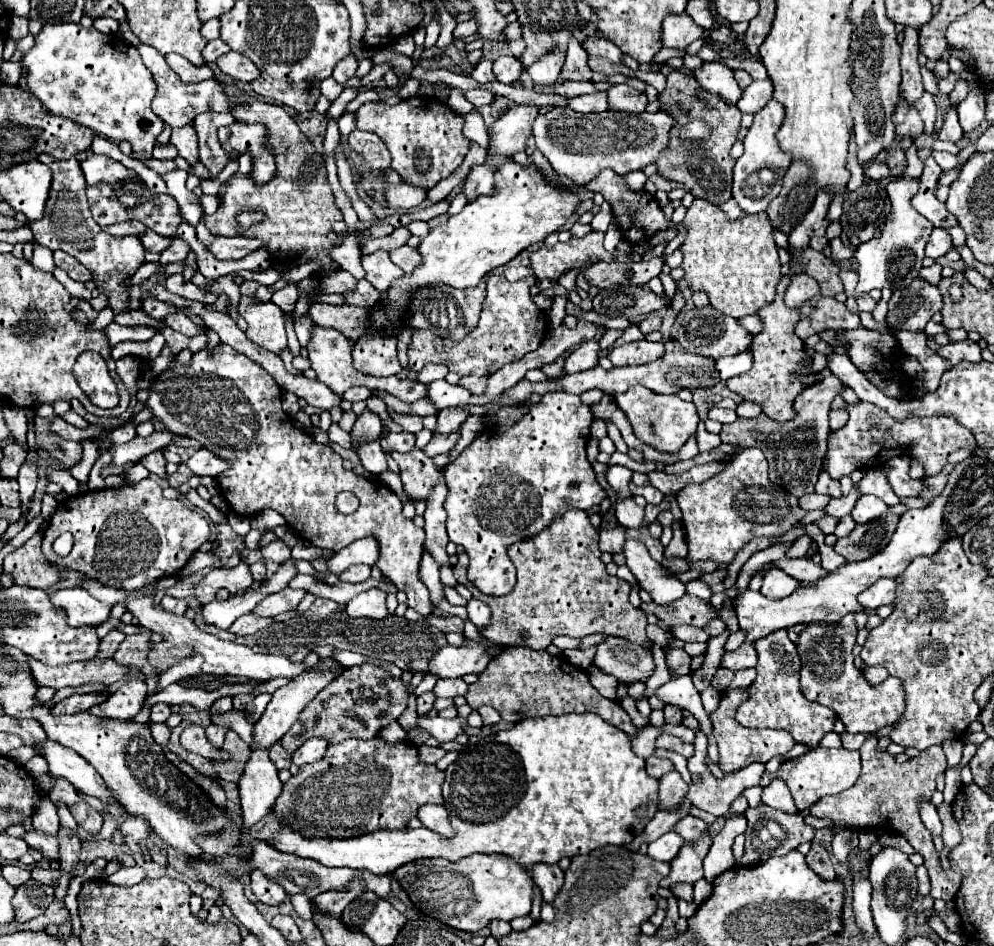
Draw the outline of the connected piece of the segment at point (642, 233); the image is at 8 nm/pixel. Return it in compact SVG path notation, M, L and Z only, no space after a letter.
M603 169L603 171L601 171L593 181L589 181L585 187L587 187L589 191L593 191L593 193L601 193L601 195L611 203L613 213L615 213L615 217L617 217L617 223L619 223L619 227L621 227L621 231L623 231L623 237L625 237L627 241L631 241L631 243L645 243L645 241L649 241L657 231L665 229L665 225L667 225L665 215L663 215L661 207L657 205L657 201L655 201L649 193L645 193L645 191L629 191L629 189L625 187L623 179L621 179L617 173L613 173L611 169Z

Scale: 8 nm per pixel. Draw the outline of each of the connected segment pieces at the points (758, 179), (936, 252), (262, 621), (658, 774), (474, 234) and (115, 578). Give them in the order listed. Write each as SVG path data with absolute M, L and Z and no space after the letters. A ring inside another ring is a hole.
M771 99L759 113L755 113L753 125L751 125L747 137L743 139L745 153L737 159L735 173L733 173L733 199L739 203L739 207L745 213L765 211L769 201L773 201L781 191L781 179L791 163L791 155L783 153L775 139L775 133L777 133L779 125L783 123L783 117L785 117L783 105L779 105L777 101Z
M935 227L935 229L931 231L929 241L927 241L925 255L931 257L931 259L939 259L939 257L943 257L949 249L953 249L953 245L951 245L951 235L949 235L945 229Z
M249 613L249 615L243 615L239 617L233 625L231 625L231 633L235 635L249 635L249 633L257 633L265 627L269 627L273 621L273 617L265 619L265 617L255 617L255 613Z
M651 755L645 763L647 763L647 773L649 773L651 777L655 777L655 779L661 779L661 777L667 775L669 771L673 771L673 763L671 763L671 761L659 759L659 757L655 757L655 755Z
M507 161L499 167L495 173L495 189L497 193L483 195L473 203L467 203L461 213L451 215L445 223L433 227L429 235L423 237L417 247L421 263L411 273L395 279L381 295L381 301L367 309L369 333L397 337L409 327L409 305L417 289L431 285L449 285L455 289L475 287L495 267L509 263L529 245L559 231L579 203L579 195L575 191L551 187L539 169L521 167L515 161Z
M143 479L133 485L77 493L59 503L43 533L43 555L47 561L81 571L103 581L103 585L139 591L157 579L179 575L205 541L209 541L205 517L179 499L165 499L157 481ZM61 531L71 531L75 537L73 551L67 557L59 557L51 549Z

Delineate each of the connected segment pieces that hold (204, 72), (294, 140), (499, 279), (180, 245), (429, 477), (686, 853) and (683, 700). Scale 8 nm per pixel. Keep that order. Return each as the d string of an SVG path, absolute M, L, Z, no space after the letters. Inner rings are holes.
M175 53L167 55L167 63L171 65L171 69L175 69L175 73L179 75L179 79L183 83L195 83L195 81L205 81L205 79L215 77L215 73L213 73L211 67L207 67L207 65L195 67L185 57L179 57Z
M247 97L243 105L235 107L233 111L235 121L239 123L261 123L267 129L267 143L265 147L275 155L277 173L271 181L257 185L251 177L251 173L235 173L225 181L225 195L221 197L221 205L213 215L205 215L205 227L213 235L223 237L255 237L261 245L273 265L291 265L297 259L305 257L309 263L319 261L321 267L313 273L313 279L327 277L335 271L341 271L341 267L331 259L331 249L335 247L329 241L329 229L333 223L343 221L343 213L335 203L335 195L327 181L325 161L315 151L309 137L299 129L299 125L293 121L291 115L279 105L261 103L255 97ZM243 211L261 211L265 215L263 221L251 225L249 229L243 229L237 223L237 215Z
M491 275L487 279L487 297L483 303L479 325L463 341L447 345L441 337L433 335L429 329L415 329L409 345L409 369L421 371L427 363L443 363L449 371L459 377L465 375L489 375L491 369L501 369L505 363L521 359L525 353L535 351L547 333L547 315L537 309L531 301L529 289L535 285L535 277L523 277L519 281L507 281L503 275Z
M173 239L171 241L173 245L169 245L169 249L165 249L163 253L161 253L161 265L167 265L167 263L179 263L179 261L183 261L185 257L187 257L187 253L191 251L191 247L185 243L185 241L181 241L181 239Z
M413 449L413 453L407 455L393 453L393 459L401 467L401 481L405 493L413 501L427 501L431 489L443 479L441 467L427 459L419 449Z
M701 837L695 845L683 845L677 857L671 861L671 873L661 881L661 887L673 887L675 883L697 883L703 879L703 859L711 847L711 837Z
M681 675L677 679L671 679L663 687L659 687L655 691L655 695L659 699L663 699L665 703L671 703L671 705L681 707L681 709L689 711L691 715L695 715L699 725L701 725L701 731L705 735L711 735L711 721L709 721L709 715L703 709L701 695L699 695L699 691L693 685L691 675Z

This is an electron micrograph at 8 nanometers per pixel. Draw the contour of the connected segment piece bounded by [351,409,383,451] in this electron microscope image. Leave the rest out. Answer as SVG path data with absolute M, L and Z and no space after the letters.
M363 411L363 415L357 417L355 421L355 427L351 431L351 437L353 437L353 451L357 449L359 441L365 439L365 441L371 441L371 439L379 439L381 437L381 431L383 431L383 425L379 421L379 415L371 413L371 411Z

